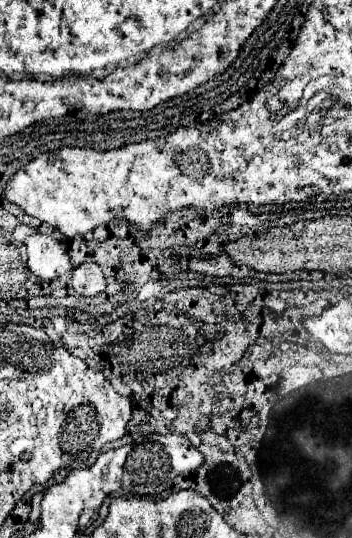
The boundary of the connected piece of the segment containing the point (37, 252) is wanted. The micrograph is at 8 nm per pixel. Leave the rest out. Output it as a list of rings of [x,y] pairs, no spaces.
[[[37,232],[25,240],[25,246],[29,250],[29,270],[37,278],[51,280],[73,270],[71,258],[57,238],[43,236]]]

